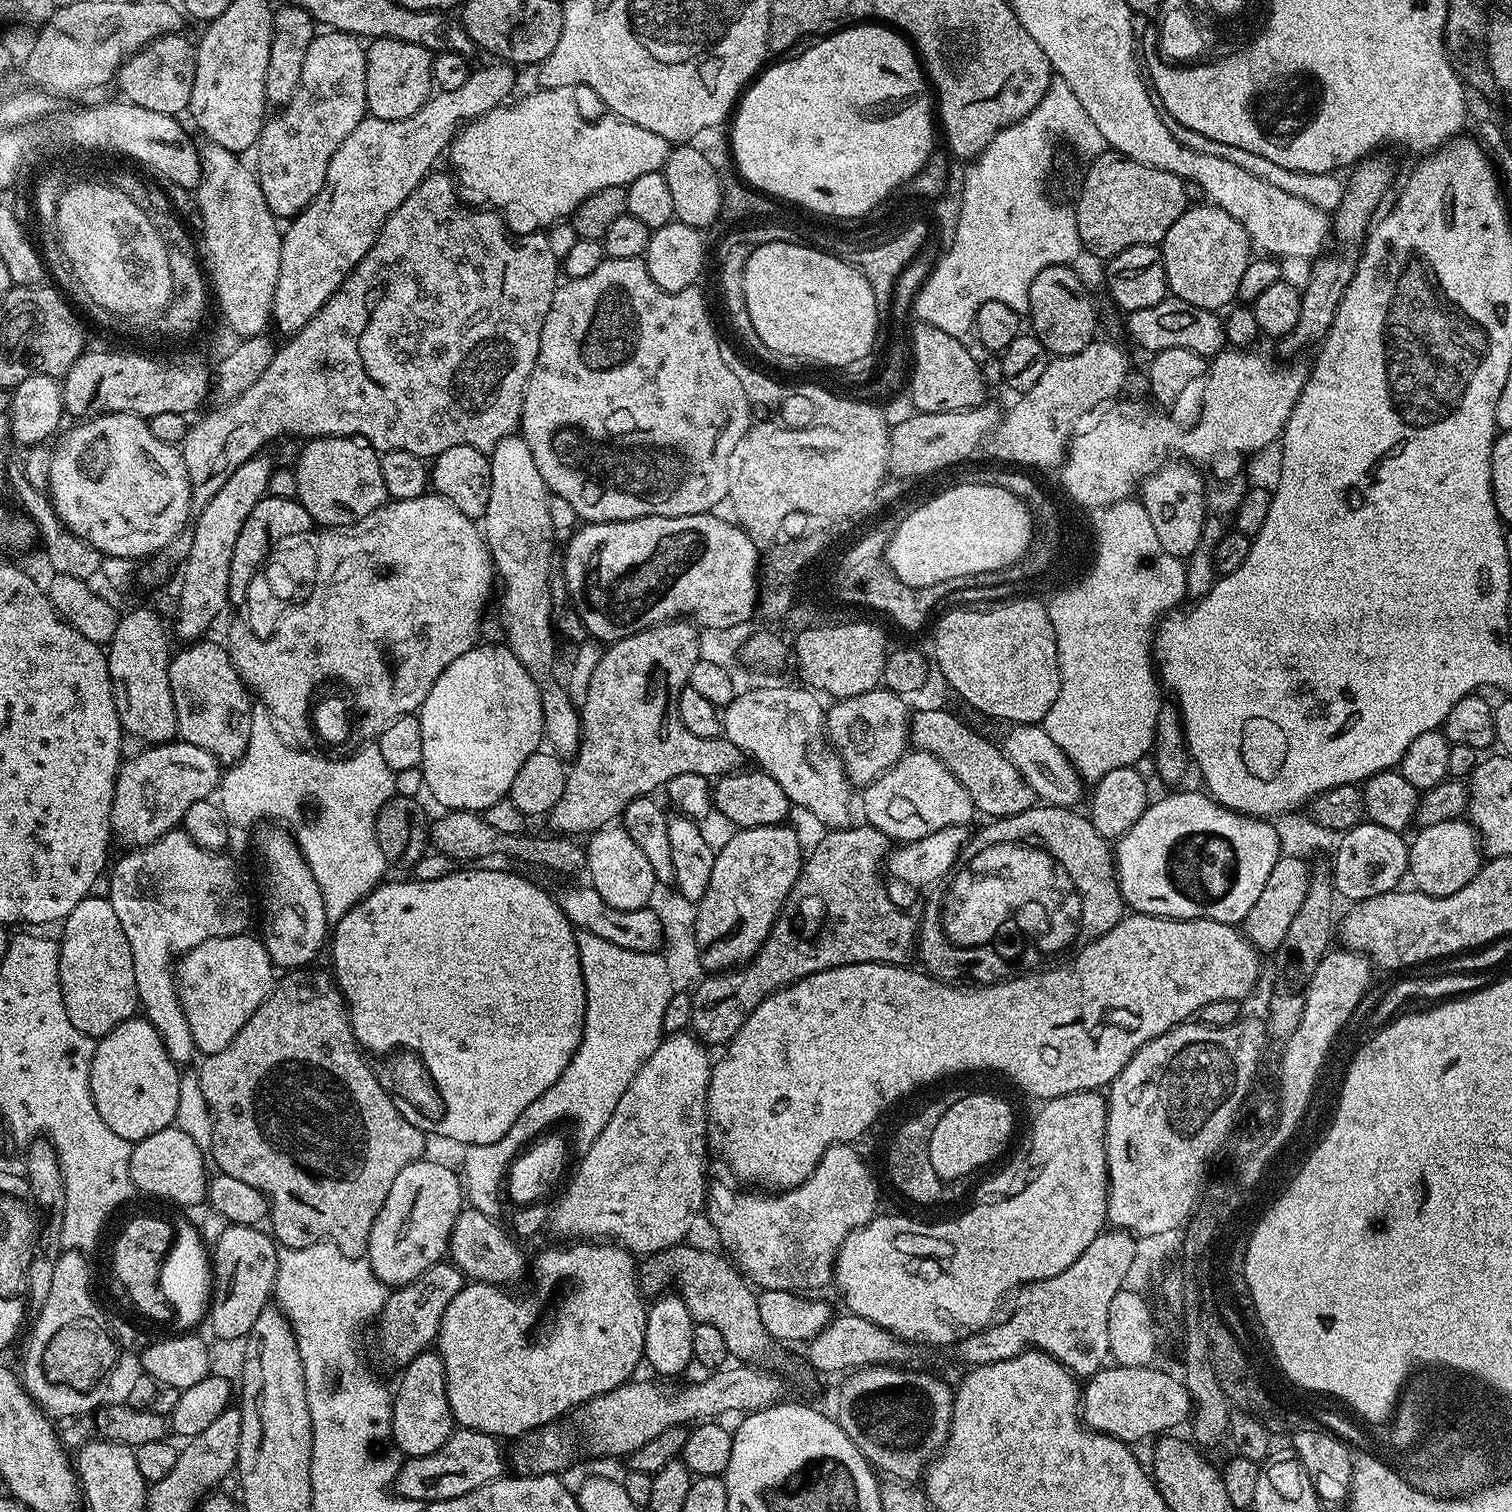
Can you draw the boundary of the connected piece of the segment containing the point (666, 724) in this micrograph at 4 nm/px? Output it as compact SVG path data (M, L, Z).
M677 618L609 643L601 651L600 661L591 675L586 702L579 708L580 747L567 769L562 798L558 798L546 817L553 833L569 838L587 837L619 821L634 798L652 796L655 788L663 789L677 774L719 778L745 767L745 754L734 742L723 738L698 738L698 734L690 734L690 730L682 726L678 702L681 692L689 687L688 679L694 664L700 660L699 636L695 623Z

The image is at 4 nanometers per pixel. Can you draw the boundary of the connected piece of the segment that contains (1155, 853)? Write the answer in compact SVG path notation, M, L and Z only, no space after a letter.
M1180 790L1169 791L1172 793L1162 797L1161 800L1153 799L1142 814L1142 818L1138 818L1138 822L1134 822L1134 826L1130 826L1130 830L1126 830L1126 834L1122 834L1119 840L1115 841L1116 881L1120 887L1124 903L1133 913L1141 912L1147 916L1165 916L1171 920L1213 920L1233 926L1239 925L1246 918L1246 914L1250 914L1250 910L1254 910L1254 902L1258 902L1258 898L1262 898L1262 889L1266 886L1266 878L1270 878L1270 870L1274 870L1274 862L1278 862L1281 858L1282 853L1276 833L1276 825L1264 818L1243 816L1240 812L1231 812L1213 800L1207 791L1176 791Z

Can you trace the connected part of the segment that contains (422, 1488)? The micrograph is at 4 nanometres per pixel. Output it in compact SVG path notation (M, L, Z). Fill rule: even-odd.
M457 1427L434 1454L410 1456L403 1461L400 1472L396 1475L395 1491L407 1500L431 1502L449 1500L462 1494L470 1494L470 1490L478 1490L492 1480L501 1479L506 1468L506 1452L500 1449L501 1441L490 1434L482 1434L478 1430Z

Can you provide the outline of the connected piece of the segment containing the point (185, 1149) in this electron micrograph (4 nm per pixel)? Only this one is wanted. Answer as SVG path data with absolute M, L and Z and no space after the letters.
M175 1126L158 1130L158 1134L150 1134L144 1140L135 1141L132 1144L130 1154L130 1178L133 1189L137 1193L145 1192L148 1196L157 1196L160 1200L169 1200L172 1204L181 1204L188 1208L191 1204L204 1204L208 1195L210 1174L204 1169L204 1152L198 1148L197 1143L189 1134L184 1134L182 1130Z

